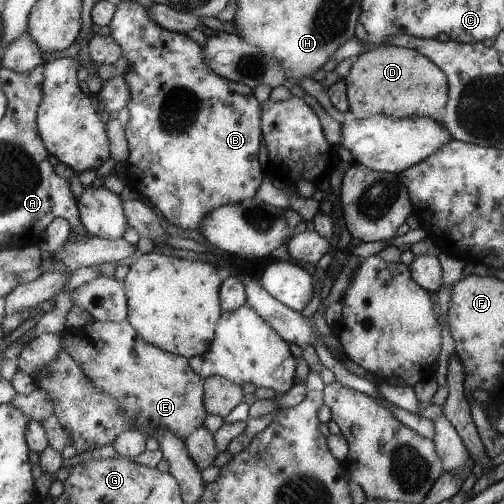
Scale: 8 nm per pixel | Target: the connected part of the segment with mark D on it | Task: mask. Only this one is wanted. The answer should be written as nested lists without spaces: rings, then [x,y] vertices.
[[[384,45],[361,55],[353,62],[351,71],[344,81],[348,88],[350,116],[361,118],[361,120],[371,118],[375,114],[397,119],[431,116],[431,118],[442,120],[449,101],[447,74],[421,52],[406,47]]]

